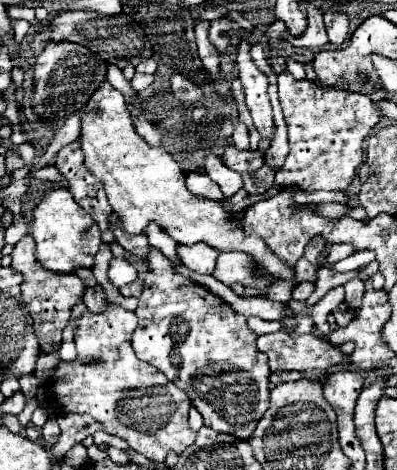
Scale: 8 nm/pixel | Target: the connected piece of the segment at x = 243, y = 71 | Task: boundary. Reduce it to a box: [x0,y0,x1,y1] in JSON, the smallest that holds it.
[235,39,273,137]

